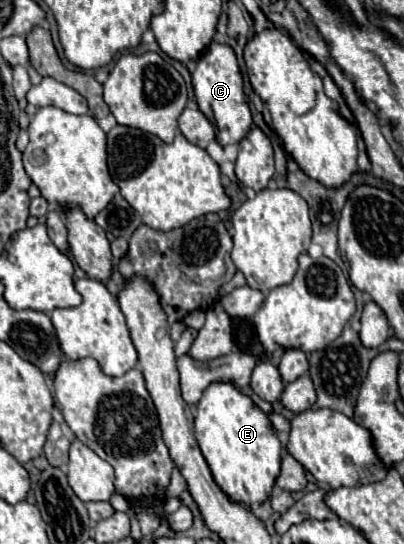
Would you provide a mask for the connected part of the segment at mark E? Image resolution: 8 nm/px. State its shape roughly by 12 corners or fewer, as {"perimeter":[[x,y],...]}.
{"perimeter":[[211,383],[195,437],[221,491],[271,497],[283,445],[235,385]]}

